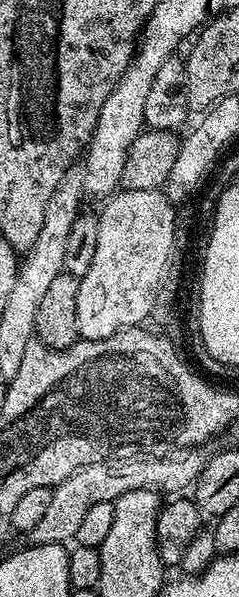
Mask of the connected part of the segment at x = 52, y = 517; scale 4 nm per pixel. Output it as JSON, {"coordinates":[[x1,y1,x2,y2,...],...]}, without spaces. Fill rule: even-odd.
{"coordinates":[[189,448,185,452,160,456,158,458,136,458,134,460,106,460,93,462,93,466,85,466,77,470,65,482,55,485,53,502,49,502,49,510,45,518,29,529,30,543,35,546,45,544,66,545,74,541,77,529,92,506,97,502,114,502,118,496,129,490,154,488,167,494,179,494,182,488,190,489,195,480,205,470,209,459,203,448],[164,488,164,489,163,489],[68,540,68,541,67,541]]}

